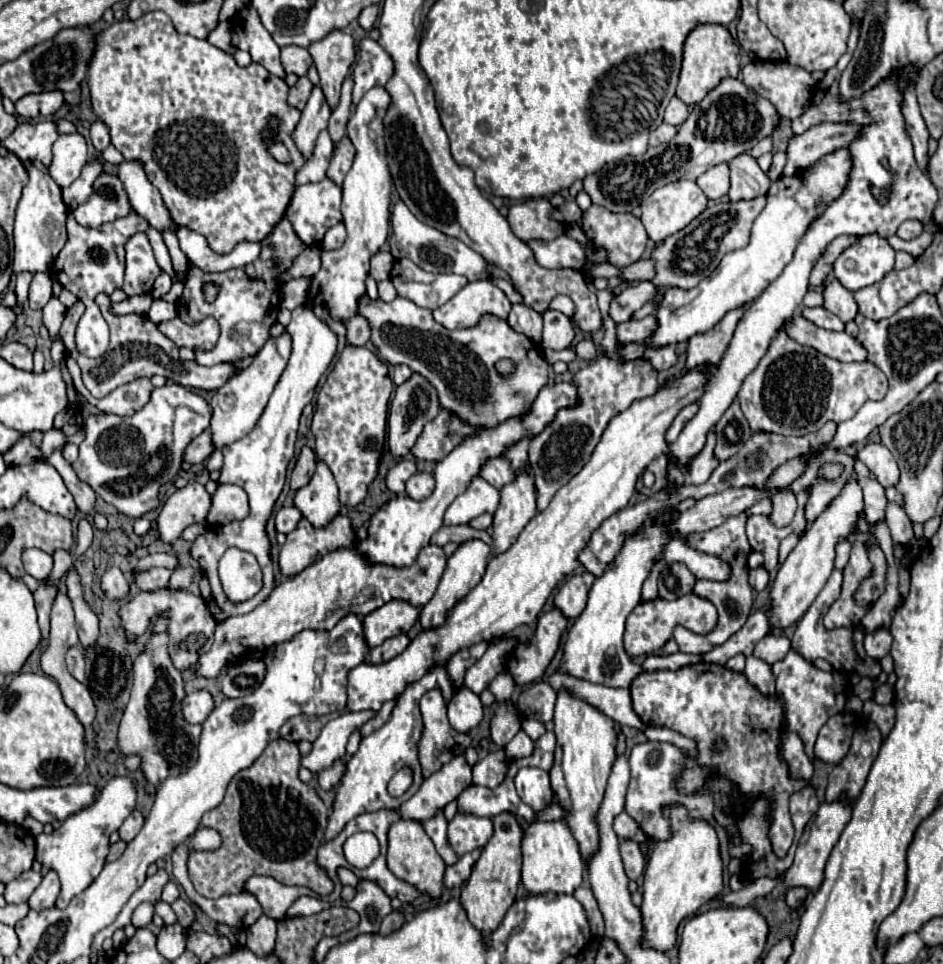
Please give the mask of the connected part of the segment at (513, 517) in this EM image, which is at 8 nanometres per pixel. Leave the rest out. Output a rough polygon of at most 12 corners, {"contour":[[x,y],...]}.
{"contour":[[532,473],[500,489],[492,553],[506,551],[536,515]]}

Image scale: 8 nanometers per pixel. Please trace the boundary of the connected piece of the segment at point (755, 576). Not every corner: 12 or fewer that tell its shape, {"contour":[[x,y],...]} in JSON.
{"contour":[[764,567],[750,569],[748,577],[754,591],[770,583]]}

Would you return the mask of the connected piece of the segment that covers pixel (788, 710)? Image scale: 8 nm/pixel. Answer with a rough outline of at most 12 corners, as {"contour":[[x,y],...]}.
{"contour":[[790,651],[772,665],[786,729],[812,743],[842,711],[840,673]]}

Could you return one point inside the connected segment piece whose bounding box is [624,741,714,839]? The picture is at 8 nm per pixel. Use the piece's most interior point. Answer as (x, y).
(653, 765)

